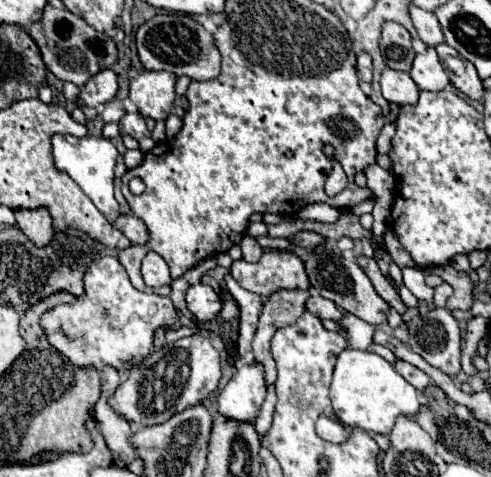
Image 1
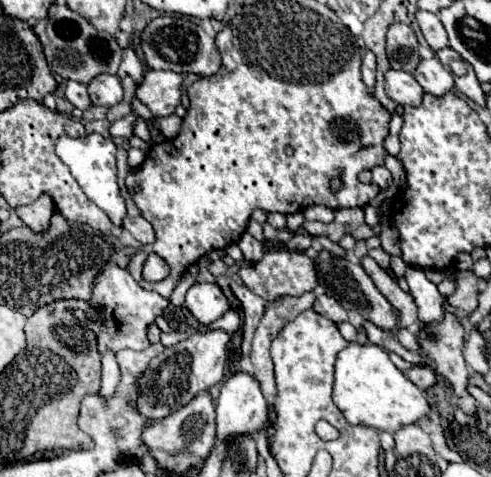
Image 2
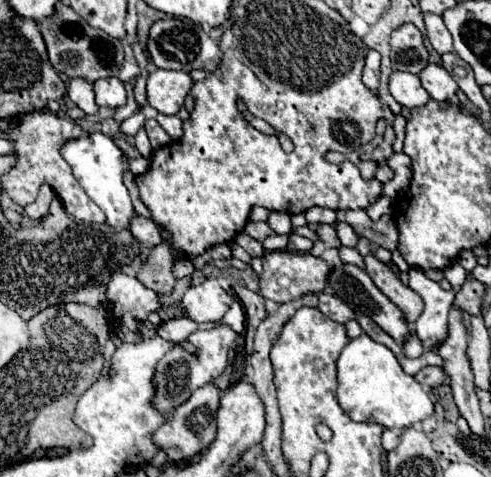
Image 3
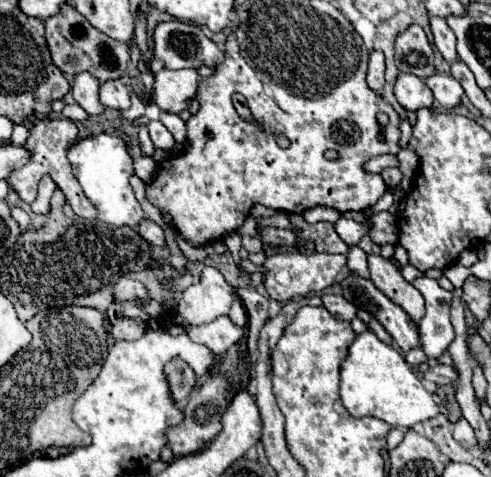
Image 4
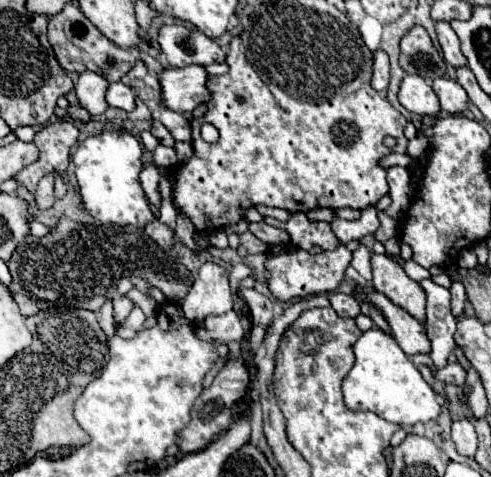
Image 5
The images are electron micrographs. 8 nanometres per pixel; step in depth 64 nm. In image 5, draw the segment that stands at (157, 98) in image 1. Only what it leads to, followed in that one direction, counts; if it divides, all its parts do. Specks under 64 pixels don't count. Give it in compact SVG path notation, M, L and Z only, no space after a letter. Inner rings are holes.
M192 64L186 68L168 68L162 74L164 106L176 112L192 112L198 104L210 100L206 86L208 72L204 66Z

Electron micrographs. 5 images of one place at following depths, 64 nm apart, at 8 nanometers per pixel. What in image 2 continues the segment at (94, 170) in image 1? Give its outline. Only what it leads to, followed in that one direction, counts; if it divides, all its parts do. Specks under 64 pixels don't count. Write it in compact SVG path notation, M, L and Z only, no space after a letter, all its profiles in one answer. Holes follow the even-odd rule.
M96 132L82 138L60 136L56 142L56 154L70 168L72 176L78 180L84 194L108 214L114 226L120 228L126 216L126 200L120 196L120 186L116 180L116 144L110 138Z

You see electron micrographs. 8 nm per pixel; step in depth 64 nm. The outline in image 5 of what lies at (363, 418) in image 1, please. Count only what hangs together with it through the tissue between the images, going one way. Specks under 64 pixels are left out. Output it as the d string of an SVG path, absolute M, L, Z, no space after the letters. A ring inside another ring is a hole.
M374 326L358 338L358 342L354 344L354 352L356 364L342 384L348 408L376 412L380 418L400 426L412 426L416 422L428 422L438 418L440 404L436 400L436 392L422 378L420 370L412 364L412 360L402 352L392 334L382 332Z

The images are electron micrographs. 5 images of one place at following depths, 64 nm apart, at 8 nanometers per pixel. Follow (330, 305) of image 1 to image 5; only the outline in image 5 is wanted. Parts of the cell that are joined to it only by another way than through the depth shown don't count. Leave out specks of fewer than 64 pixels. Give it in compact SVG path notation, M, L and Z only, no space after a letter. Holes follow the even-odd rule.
M332 292L328 294L332 308L336 308L338 316L350 316L356 318L360 314L360 304L352 294L342 294L342 292Z

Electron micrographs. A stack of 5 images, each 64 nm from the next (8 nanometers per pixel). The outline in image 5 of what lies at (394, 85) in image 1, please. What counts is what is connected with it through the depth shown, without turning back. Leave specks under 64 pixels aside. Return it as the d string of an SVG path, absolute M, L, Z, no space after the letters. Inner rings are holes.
M406 74L398 92L400 104L418 114L418 116L438 116L440 114L440 100L434 94L432 86L416 74Z

